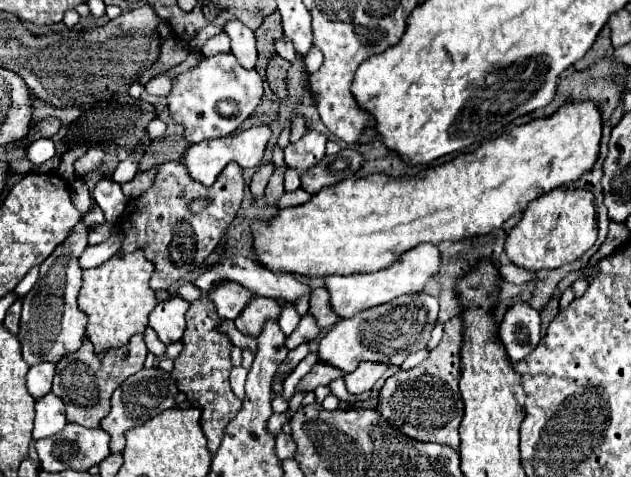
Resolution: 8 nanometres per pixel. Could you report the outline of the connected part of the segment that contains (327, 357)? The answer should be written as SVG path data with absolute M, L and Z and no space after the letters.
M426 293L402 295L400 299L382 303L368 311L340 319L318 343L318 361L344 373L354 371L362 361L380 361L400 365L410 353L420 351L430 341L430 333L438 317L438 299Z

